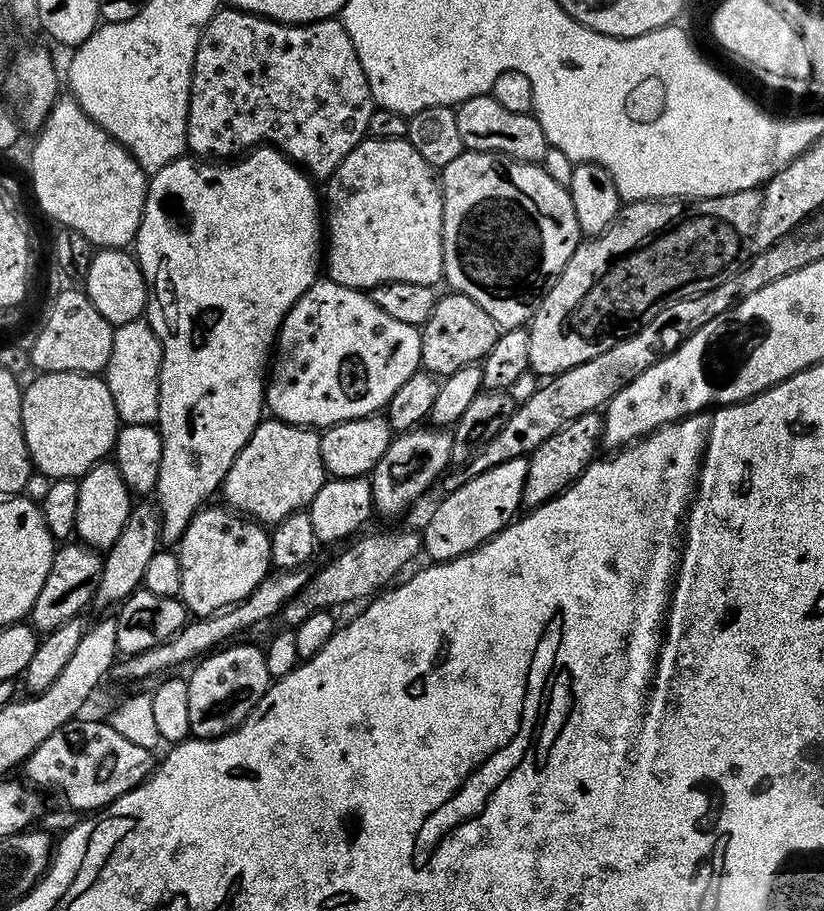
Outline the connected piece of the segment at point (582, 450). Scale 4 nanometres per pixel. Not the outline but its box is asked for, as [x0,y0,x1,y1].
[521,412,604,510]

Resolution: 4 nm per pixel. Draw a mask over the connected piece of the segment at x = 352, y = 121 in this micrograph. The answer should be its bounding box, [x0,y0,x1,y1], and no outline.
[186,6,374,182]

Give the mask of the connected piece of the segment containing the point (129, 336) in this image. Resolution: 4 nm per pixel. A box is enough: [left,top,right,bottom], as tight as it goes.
[102,319,162,425]

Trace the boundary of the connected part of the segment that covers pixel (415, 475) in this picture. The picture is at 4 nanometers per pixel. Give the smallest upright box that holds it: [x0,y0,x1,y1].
[370,426,451,516]

